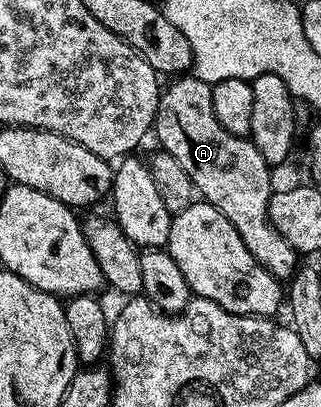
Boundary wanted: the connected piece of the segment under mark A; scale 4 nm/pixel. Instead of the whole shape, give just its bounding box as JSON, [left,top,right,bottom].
[155,75,299,282]

